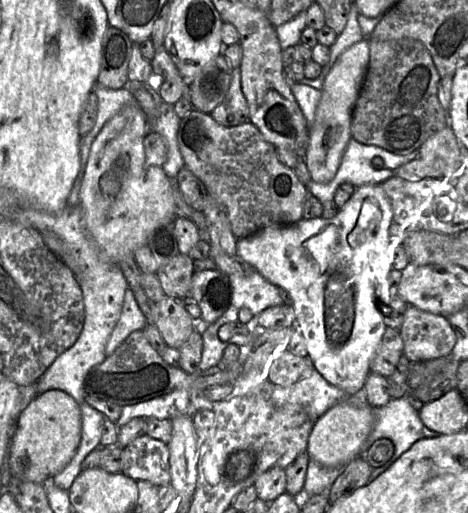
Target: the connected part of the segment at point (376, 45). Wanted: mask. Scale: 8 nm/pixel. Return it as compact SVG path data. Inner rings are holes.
M365 39L369 40L370 61L352 113L352 139L396 155L417 152L429 137L448 127L438 97L441 77L432 56L419 40Z

